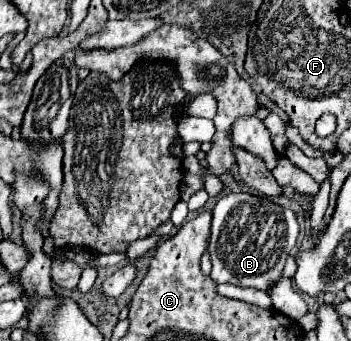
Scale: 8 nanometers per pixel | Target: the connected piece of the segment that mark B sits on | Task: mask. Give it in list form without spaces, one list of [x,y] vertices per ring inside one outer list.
[[[230,193],[218,199],[212,209],[212,231],[208,241],[208,253],[212,259],[212,281],[228,281],[240,287],[256,287],[268,291],[268,287],[282,277],[282,267],[298,239],[298,221],[292,209],[280,207],[268,199],[250,193]]]

